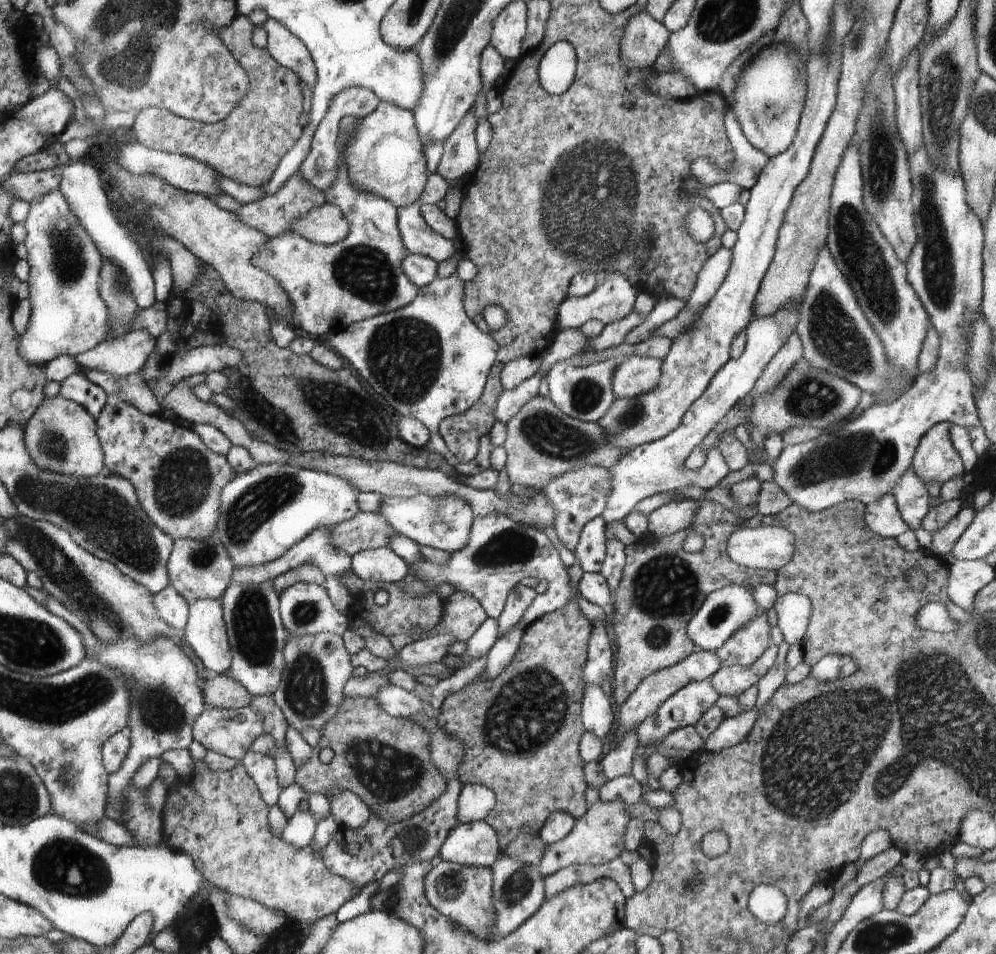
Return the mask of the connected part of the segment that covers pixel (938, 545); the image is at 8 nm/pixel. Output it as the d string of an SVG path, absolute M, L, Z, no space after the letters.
M973 507L963 508L946 527L938 532L930 532L932 535L931 552L936 556L953 553L956 542L972 524L975 517L976 511Z

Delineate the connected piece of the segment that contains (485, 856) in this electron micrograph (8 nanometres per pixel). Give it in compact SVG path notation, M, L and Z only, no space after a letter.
M485 821L459 823L440 848L442 861L492 870L500 852L498 836Z

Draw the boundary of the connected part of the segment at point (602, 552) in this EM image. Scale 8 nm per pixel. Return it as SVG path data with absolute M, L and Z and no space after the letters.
M602 515L582 528L577 548L573 551L584 573L600 573L607 554L607 523Z

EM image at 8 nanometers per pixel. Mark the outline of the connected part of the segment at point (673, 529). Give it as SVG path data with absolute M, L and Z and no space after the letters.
M685 500L660 506L648 516L647 531L657 538L664 538L688 528L696 516L698 502Z

